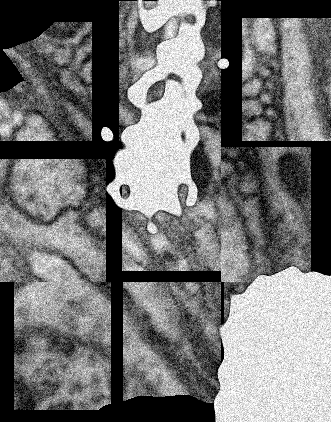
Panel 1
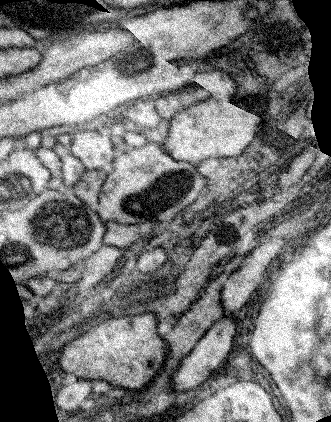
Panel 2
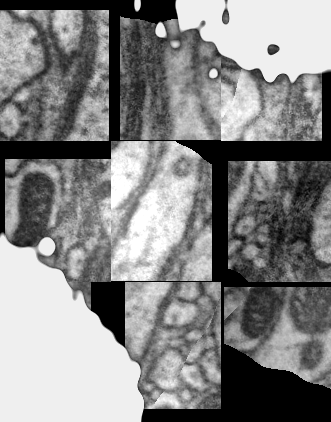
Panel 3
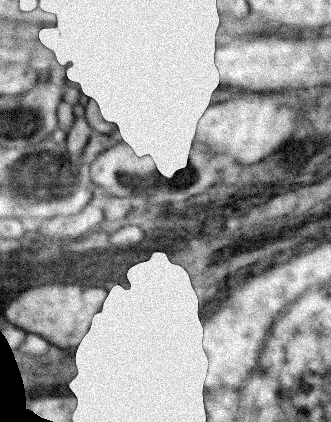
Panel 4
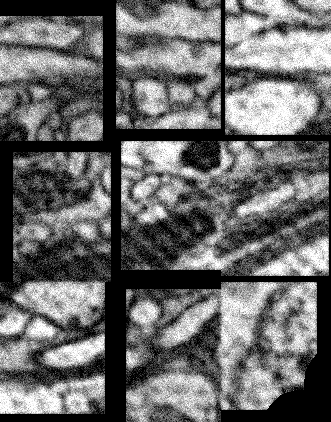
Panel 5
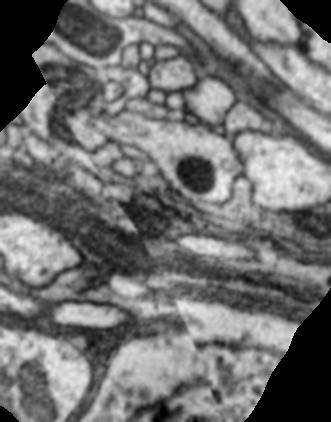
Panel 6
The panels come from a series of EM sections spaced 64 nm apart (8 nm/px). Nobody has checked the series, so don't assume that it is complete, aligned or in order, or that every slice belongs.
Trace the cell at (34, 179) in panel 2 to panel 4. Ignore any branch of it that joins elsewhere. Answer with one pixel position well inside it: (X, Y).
(25, 120)

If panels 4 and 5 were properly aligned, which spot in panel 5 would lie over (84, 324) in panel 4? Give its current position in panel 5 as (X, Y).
(91, 307)

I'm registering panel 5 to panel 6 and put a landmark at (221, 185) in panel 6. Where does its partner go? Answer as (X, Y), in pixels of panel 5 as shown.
(223, 152)

